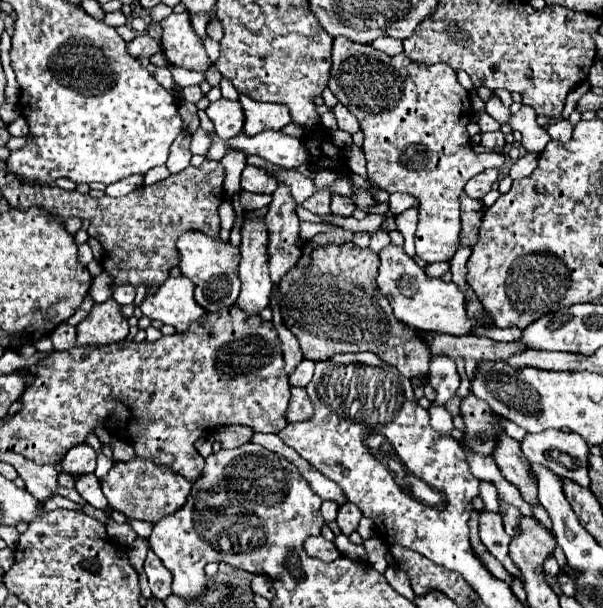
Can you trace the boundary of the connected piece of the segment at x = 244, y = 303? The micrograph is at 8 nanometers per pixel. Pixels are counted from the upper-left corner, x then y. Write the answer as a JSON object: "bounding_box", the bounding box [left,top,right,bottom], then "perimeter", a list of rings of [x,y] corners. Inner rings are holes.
{"bounding_box":[236,220,272,314],"perimeter":[[[246,220],[242,226],[242,260],[240,260],[240,280],[242,290],[236,306],[246,314],[260,314],[268,308],[272,282],[268,280],[268,254],[266,254],[268,234],[260,220]],[[260,232],[260,234],[250,234]]]}

